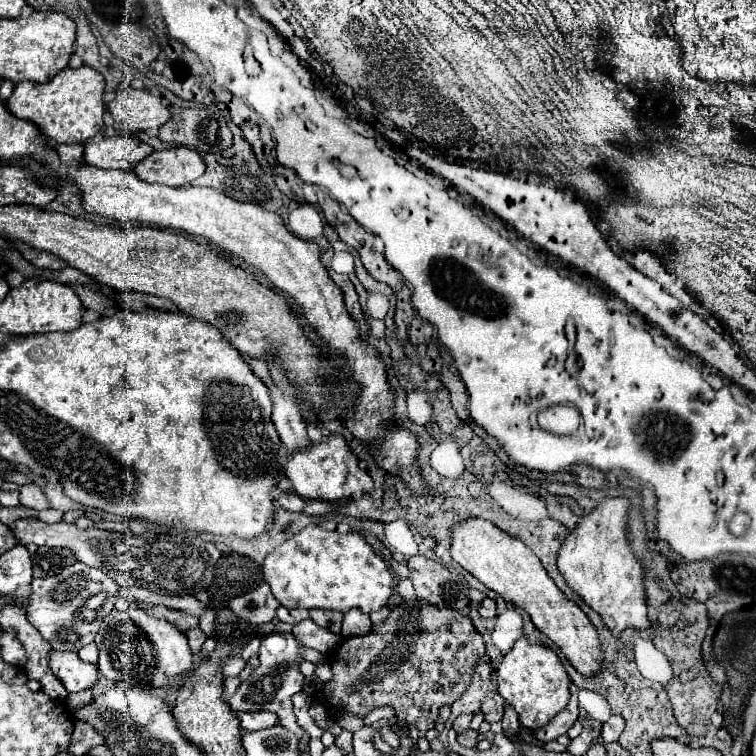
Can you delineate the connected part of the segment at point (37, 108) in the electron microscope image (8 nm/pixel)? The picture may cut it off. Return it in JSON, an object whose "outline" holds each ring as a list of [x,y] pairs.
{"outline":[[[91,66],[81,68],[63,68],[57,76],[53,76],[47,84],[37,82],[19,82],[11,98],[7,100],[7,108],[13,116],[35,122],[39,130],[53,138],[59,144],[87,142],[95,134],[103,130],[103,114],[105,104],[101,100],[105,90],[105,78]]]}

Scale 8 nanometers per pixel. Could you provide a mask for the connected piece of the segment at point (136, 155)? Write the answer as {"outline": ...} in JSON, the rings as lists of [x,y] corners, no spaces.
{"outline":[[[131,136],[99,138],[85,146],[83,160],[97,168],[119,168],[133,170],[133,166],[151,154],[153,148]]]}

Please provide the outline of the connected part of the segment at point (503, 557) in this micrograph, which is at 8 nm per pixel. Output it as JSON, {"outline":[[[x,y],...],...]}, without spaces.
{"outline":[[[469,518],[453,526],[451,556],[489,590],[497,592],[505,602],[523,608],[531,616],[537,630],[541,630],[561,648],[561,652],[579,674],[593,676],[599,670],[603,652],[595,626],[585,616],[585,612],[555,586],[555,582],[541,566],[539,558],[521,540],[505,534],[489,520]]]}

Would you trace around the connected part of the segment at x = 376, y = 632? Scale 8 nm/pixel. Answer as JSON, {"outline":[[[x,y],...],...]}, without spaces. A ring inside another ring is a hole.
{"outline":[[[403,600],[399,606],[391,608],[389,618],[381,624],[375,624],[369,634],[343,640],[331,662],[333,680],[323,684],[323,696],[335,712],[351,710],[359,716],[367,716],[367,712],[377,706],[391,706],[399,720],[415,724],[423,736],[429,728],[435,726],[437,710],[445,704],[453,704],[465,694],[483,654],[483,636],[475,630],[469,616],[451,608],[421,604],[419,600]],[[449,654],[455,654],[455,660],[451,660]]]}

